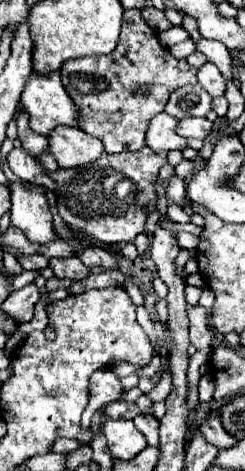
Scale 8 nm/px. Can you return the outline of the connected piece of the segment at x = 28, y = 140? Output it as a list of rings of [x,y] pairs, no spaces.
[[[19,113],[17,117],[17,127],[19,127],[19,139],[23,143],[23,147],[31,153],[31,155],[39,155],[47,149],[49,141],[45,135],[37,135],[35,131],[31,131],[29,127],[29,115],[27,113]]]

